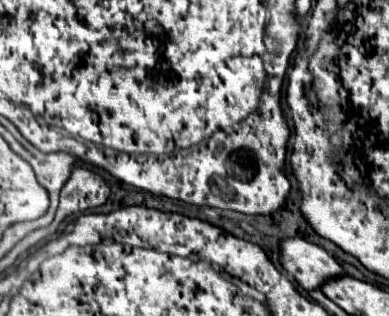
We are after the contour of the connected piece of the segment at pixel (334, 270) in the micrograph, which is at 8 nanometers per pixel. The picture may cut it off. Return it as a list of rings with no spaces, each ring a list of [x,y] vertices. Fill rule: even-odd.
[[[289,238],[281,244],[281,262],[305,290],[317,290],[329,278],[345,274],[327,250],[301,238]]]

